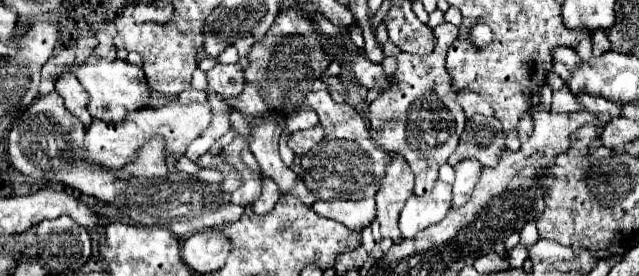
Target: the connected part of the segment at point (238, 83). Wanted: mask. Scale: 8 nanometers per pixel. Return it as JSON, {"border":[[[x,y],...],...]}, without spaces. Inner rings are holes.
{"border":[[[239,63],[215,65],[207,71],[207,83],[223,97],[237,97],[243,91],[243,69]]]}

